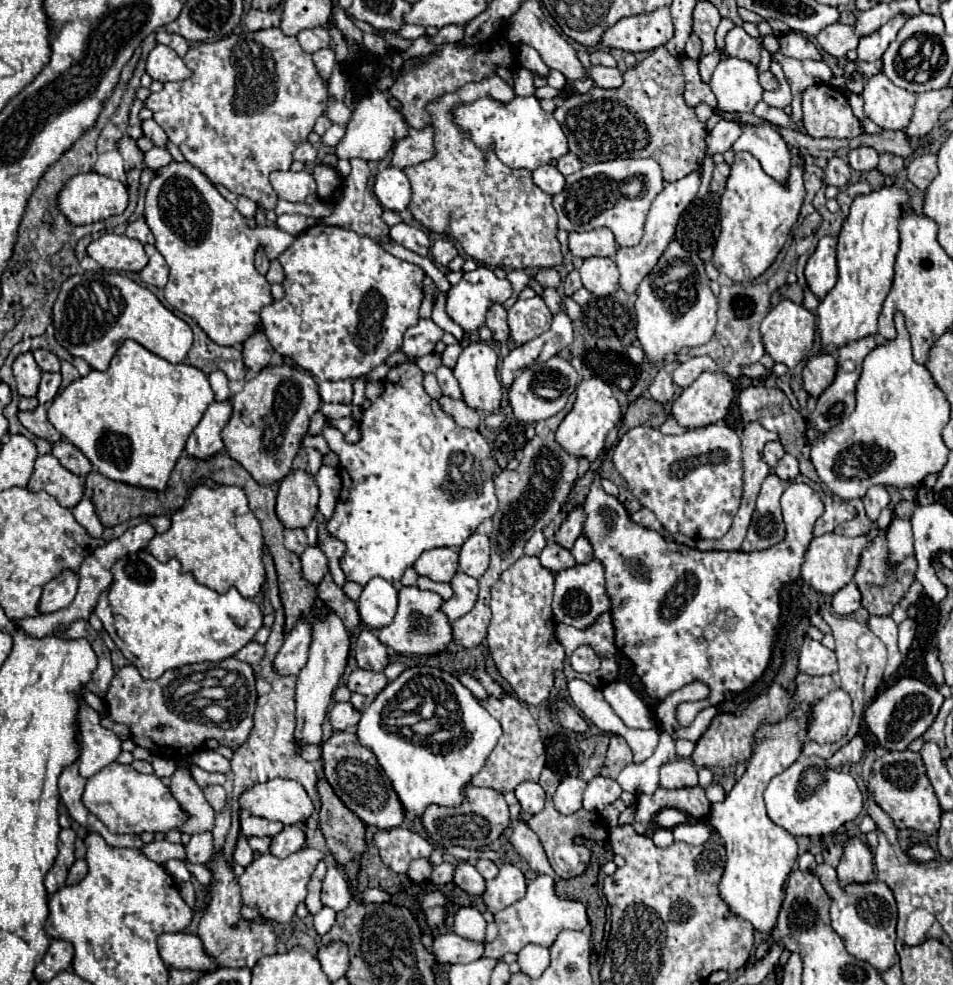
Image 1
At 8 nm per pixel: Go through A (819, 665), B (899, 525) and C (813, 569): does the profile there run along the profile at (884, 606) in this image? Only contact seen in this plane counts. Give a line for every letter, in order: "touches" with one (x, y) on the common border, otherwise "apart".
A: apart
B: touches (887, 554)
C: touches (858, 559)

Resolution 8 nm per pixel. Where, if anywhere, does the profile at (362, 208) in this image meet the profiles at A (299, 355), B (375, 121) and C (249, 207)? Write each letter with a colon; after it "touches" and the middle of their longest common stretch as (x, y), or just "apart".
A: touches (351, 230)
B: touches (359, 158)
C: apart

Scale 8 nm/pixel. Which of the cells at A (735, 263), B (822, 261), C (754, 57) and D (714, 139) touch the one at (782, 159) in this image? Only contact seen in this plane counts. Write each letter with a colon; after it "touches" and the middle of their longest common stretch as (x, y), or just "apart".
A: touches (763, 169)
B: apart
C: apart
D: touches (737, 137)

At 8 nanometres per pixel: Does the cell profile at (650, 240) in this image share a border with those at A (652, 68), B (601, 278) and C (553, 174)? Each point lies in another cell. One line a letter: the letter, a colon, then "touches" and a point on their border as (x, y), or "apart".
A: touches (682, 177)
B: touches (617, 270)
C: apart

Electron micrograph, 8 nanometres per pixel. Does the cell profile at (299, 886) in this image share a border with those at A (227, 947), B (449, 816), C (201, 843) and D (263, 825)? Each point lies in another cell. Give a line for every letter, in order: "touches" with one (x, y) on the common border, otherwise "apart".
A: touches (240, 891)
B: apart
C: apart
D: apart

